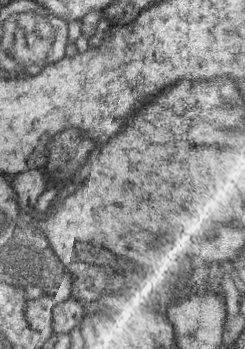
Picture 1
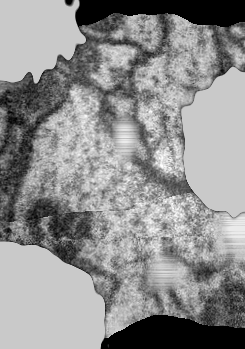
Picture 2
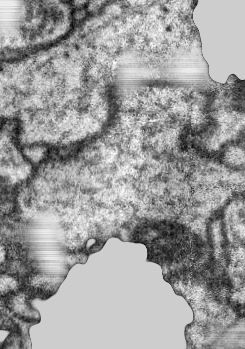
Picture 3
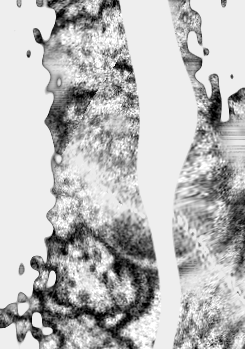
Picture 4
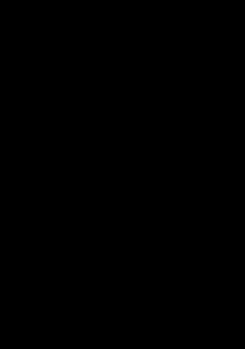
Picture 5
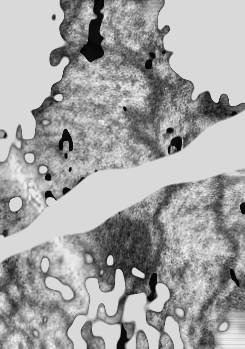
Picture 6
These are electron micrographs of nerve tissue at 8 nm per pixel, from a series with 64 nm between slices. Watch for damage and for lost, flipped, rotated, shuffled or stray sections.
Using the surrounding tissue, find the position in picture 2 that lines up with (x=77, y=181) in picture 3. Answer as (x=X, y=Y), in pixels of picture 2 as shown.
(x=100, y=134)

